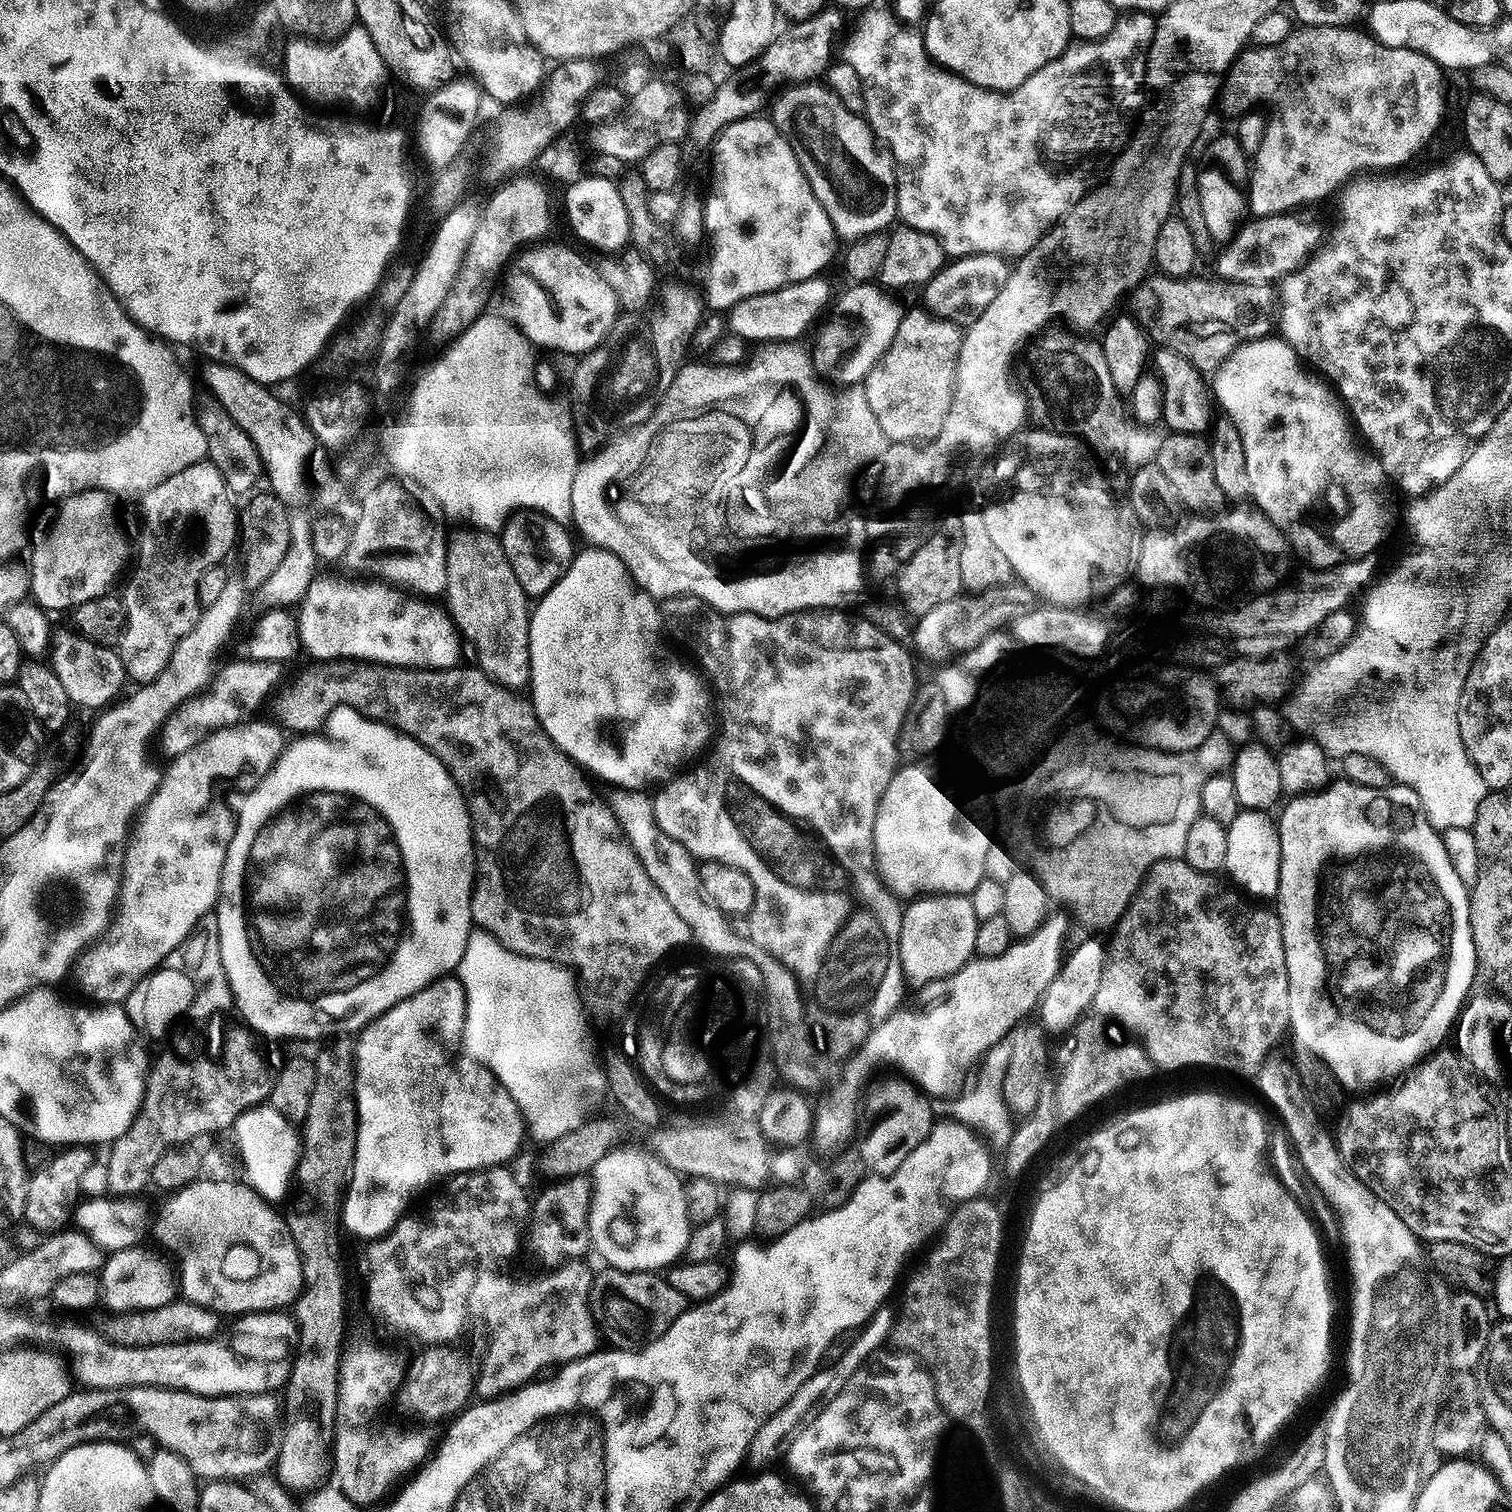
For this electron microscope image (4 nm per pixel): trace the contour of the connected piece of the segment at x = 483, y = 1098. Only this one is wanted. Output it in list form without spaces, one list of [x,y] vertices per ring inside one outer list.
[[[449,974],[436,979],[432,983],[425,984],[422,990],[418,990],[410,998],[399,1000],[394,1006],[385,1008],[377,1020],[372,1020],[366,1027],[361,1028],[358,1033],[356,1045],[356,1149],[352,1155],[352,1167],[350,1177],[352,1181],[347,1181],[348,1197],[344,1200],[344,1228],[352,1236],[357,1236],[363,1242],[371,1242],[379,1236],[385,1236],[396,1221],[409,1211],[412,1199],[427,1186],[431,1180],[436,1180],[439,1176],[451,1178],[459,1172],[476,1172],[484,1168],[492,1168],[496,1165],[507,1165],[516,1159],[518,1153],[525,1147],[526,1125],[524,1116],[518,1110],[514,1098],[494,1078],[494,1074],[486,1066],[482,1066],[473,1056],[467,1052],[456,1048],[452,1043],[459,1041],[464,1027],[464,1014],[466,1005],[464,1003],[464,987],[462,982],[455,975]]]

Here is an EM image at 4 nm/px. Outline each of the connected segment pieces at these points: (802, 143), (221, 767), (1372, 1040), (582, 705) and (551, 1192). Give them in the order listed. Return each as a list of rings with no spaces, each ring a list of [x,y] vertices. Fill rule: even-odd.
[[[796,82],[785,88],[788,89],[772,104],[770,119],[777,130],[787,136],[814,190],[814,198],[818,198],[822,210],[826,210],[837,237],[841,241],[851,242],[875,232],[891,229],[897,219],[896,166],[887,151],[876,152],[878,137],[873,134],[867,119],[863,115],[846,110],[844,103],[823,83]]]
[[[252,718],[210,733],[205,740],[175,757],[168,769],[163,769],[160,785],[140,809],[130,832],[128,847],[124,849],[124,871],[120,877],[120,894],[114,915],[99,943],[85,951],[74,965],[76,984],[92,999],[89,1001],[104,1006],[116,1006],[127,1001],[136,983],[158,968],[186,937],[196,931],[207,917],[204,915],[215,909],[220,896],[226,850],[234,827],[234,812],[224,805],[224,795],[235,788],[240,794],[253,791],[271,773],[286,750],[285,729],[279,723],[267,724],[260,719]]]
[[[1347,782],[1333,783],[1327,790],[1309,792],[1302,797],[1291,797],[1280,812],[1276,833],[1280,839],[1280,890],[1275,903],[1280,903],[1278,915],[1282,926],[1284,948],[1287,950],[1286,966],[1290,982],[1290,1028],[1296,1031],[1301,1049],[1318,1054],[1334,1074],[1348,1088],[1364,1088],[1375,1080],[1388,1080],[1392,1072],[1404,1074],[1433,1055],[1441,1047],[1440,1040],[1449,1039],[1450,1033],[1463,1009],[1472,988],[1474,973],[1474,938],[1470,930],[1470,906],[1466,885],[1448,863],[1442,846],[1442,836],[1418,814],[1418,801],[1413,792],[1403,786],[1389,786],[1383,790],[1363,788]]]
[[[584,546],[581,547],[581,549],[581,552],[577,551],[575,555],[573,555],[568,567],[564,569],[564,573],[562,574],[560,581],[557,582],[557,584],[554,585],[554,587],[550,589],[549,592],[543,593],[543,595],[541,595],[539,599],[537,599],[540,600],[537,602],[537,604],[535,601],[534,607],[530,612],[530,619],[528,621],[528,629],[530,630],[528,645],[530,646],[530,658],[532,659],[532,678],[530,681],[530,693],[532,692],[532,696],[530,695],[530,703],[532,707],[535,708],[536,716],[540,720],[542,727],[544,727],[544,732],[548,735],[548,739],[551,740],[553,746],[556,747],[556,749],[558,749],[561,754],[567,757],[567,759],[571,760],[573,764],[583,769],[583,771],[587,773],[589,777],[597,776],[598,779],[605,780],[606,783],[612,784],[608,786],[611,786],[616,790],[644,790],[649,787],[647,784],[650,783],[651,780],[660,780],[659,782],[667,781],[669,777],[671,777],[673,773],[677,771],[677,769],[675,770],[675,768],[678,767],[679,764],[687,758],[687,756],[694,755],[695,752],[698,751],[704,743],[706,743],[705,745],[709,743],[710,737],[714,732],[714,716],[713,713],[712,716],[710,713],[708,713],[708,692],[710,696],[710,688],[707,683],[705,683],[706,685],[704,685],[703,682],[700,681],[700,676],[698,673],[691,672],[691,670],[688,669],[682,661],[675,660],[675,658],[672,656],[660,656],[664,652],[664,644],[662,641],[660,641],[660,624],[662,628],[661,605],[657,603],[657,601],[653,599],[653,597],[649,596],[648,593],[642,591],[642,589],[632,581],[632,576],[626,570],[624,563],[622,563],[621,560],[614,554],[610,554],[609,552],[602,550],[601,548]]]
[[[577,1174],[565,1176],[563,1180],[557,1180],[549,1183],[549,1185],[549,1188],[537,1200],[535,1198],[534,1203],[531,1205],[530,1225],[532,1224],[532,1229],[527,1229],[526,1240],[529,1240],[534,1247],[541,1248],[544,1251],[545,1258],[551,1263],[549,1265],[556,1266],[561,1262],[575,1261],[577,1258],[584,1256],[582,1255],[584,1251],[589,1251],[588,1227],[590,1219],[588,1211],[592,1205],[592,1189],[594,1184],[587,1175]]]

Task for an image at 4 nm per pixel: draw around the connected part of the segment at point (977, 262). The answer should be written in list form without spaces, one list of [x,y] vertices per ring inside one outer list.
[[[979,252],[976,256],[962,256],[945,263],[944,267],[923,285],[923,307],[941,320],[952,320],[955,324],[972,324],[990,302],[998,298],[1010,273],[1010,264],[1004,256],[994,256],[990,252]]]

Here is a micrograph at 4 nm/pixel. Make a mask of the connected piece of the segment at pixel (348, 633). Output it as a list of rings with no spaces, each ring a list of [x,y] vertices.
[[[316,578],[304,595],[298,608],[298,644],[316,662],[350,660],[366,664],[386,664],[398,668],[439,670],[455,668],[461,663],[462,637],[449,613],[436,604],[403,596],[403,591],[393,589],[387,583],[359,584],[356,580],[322,580]]]

